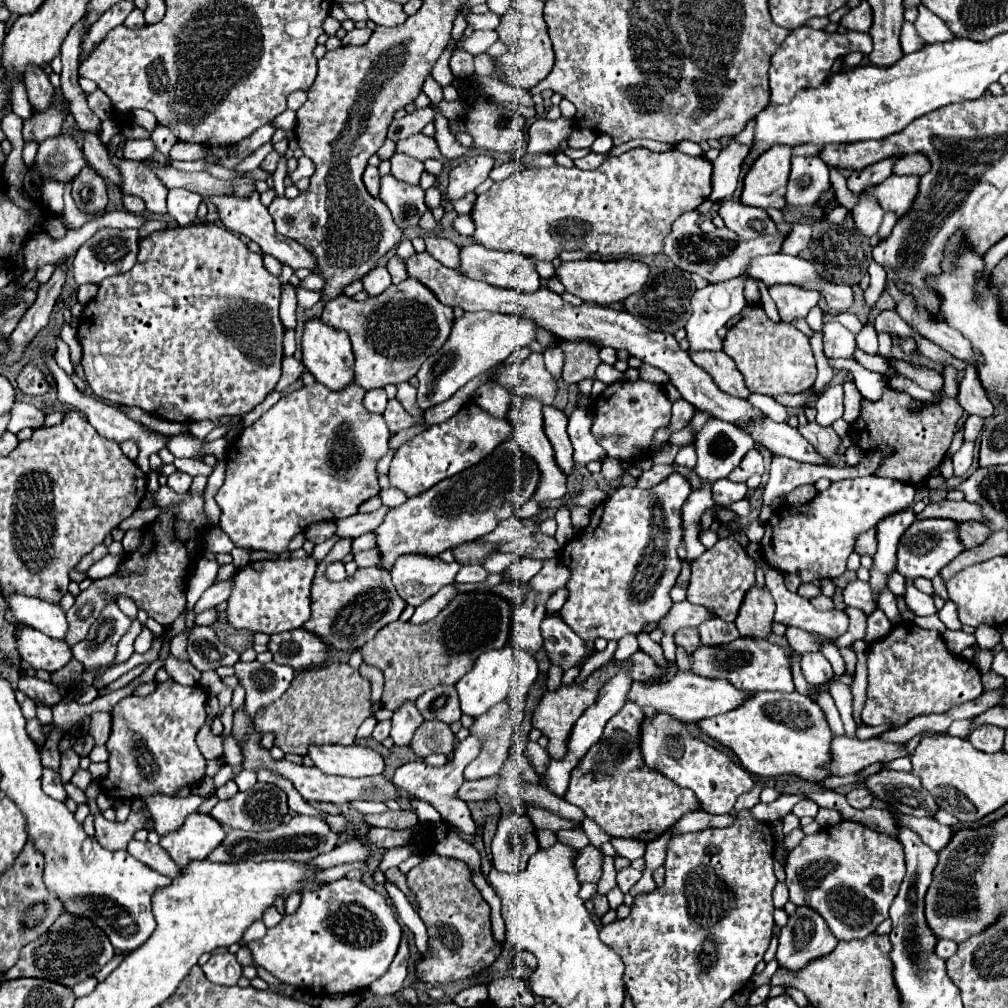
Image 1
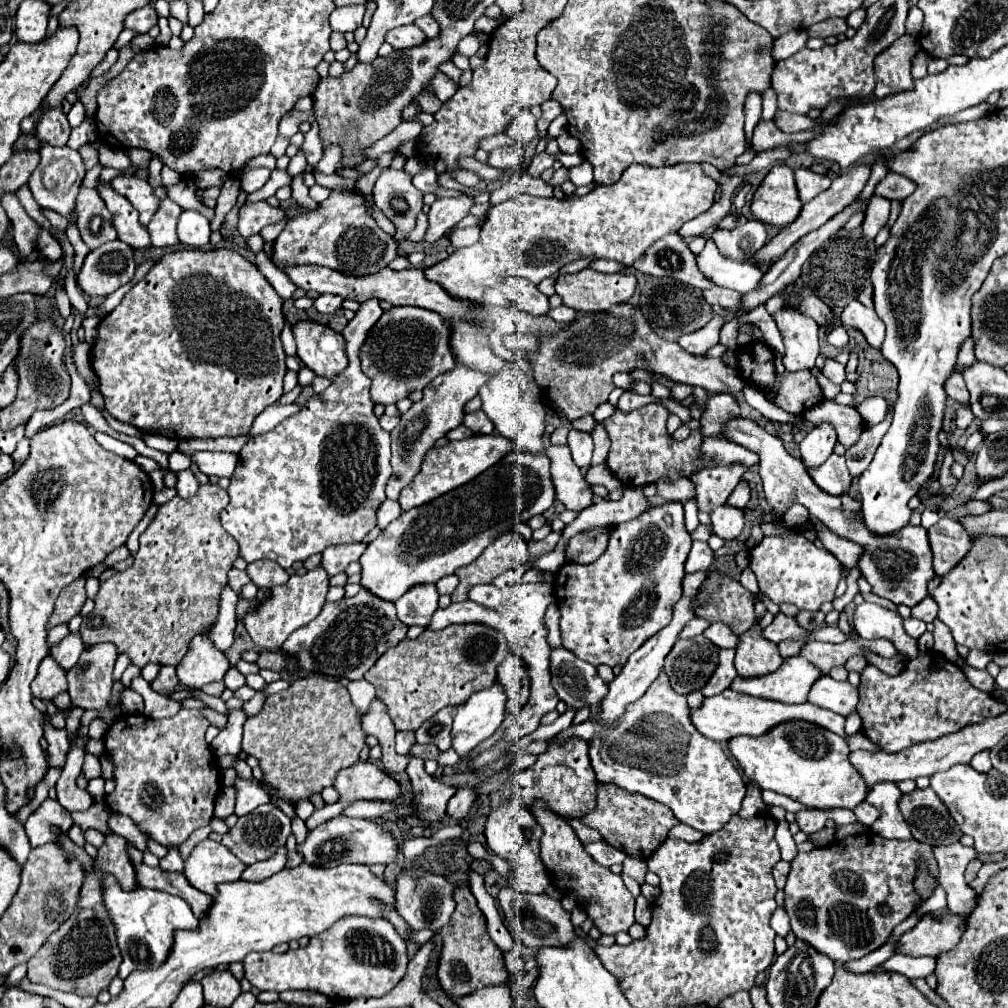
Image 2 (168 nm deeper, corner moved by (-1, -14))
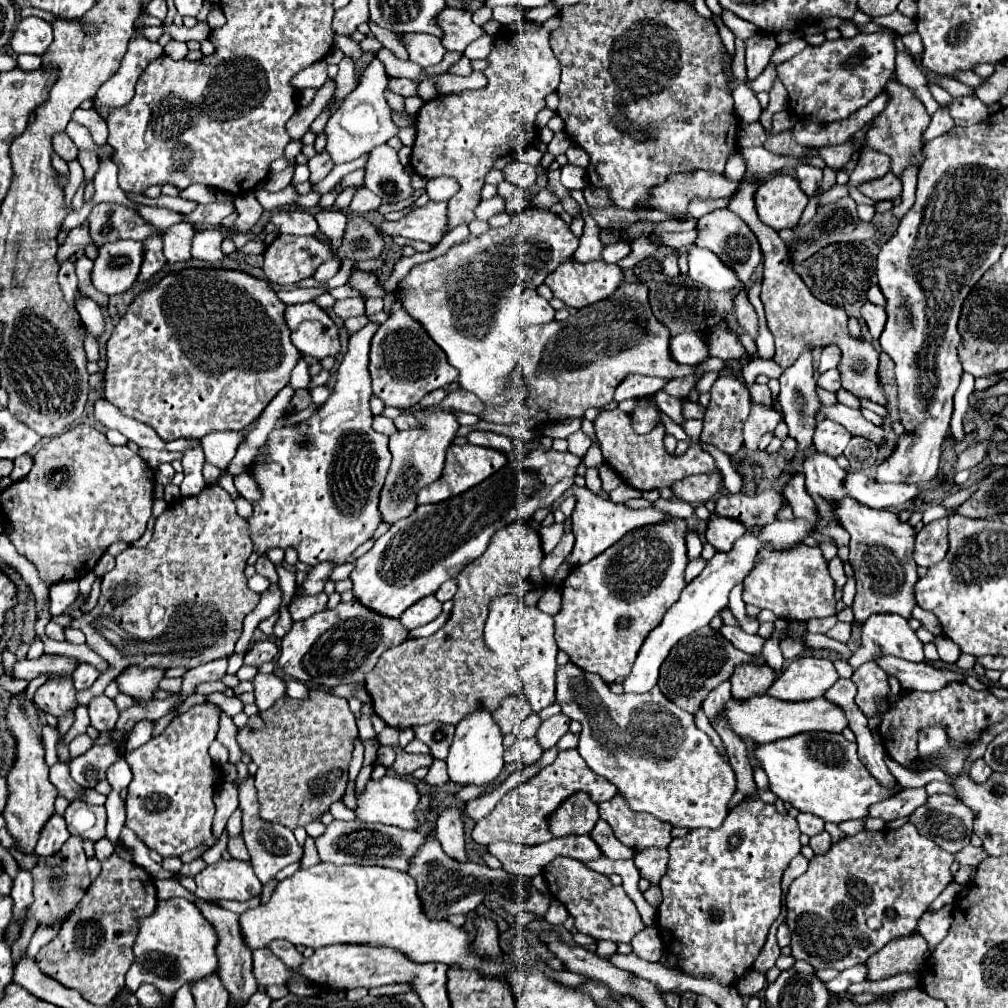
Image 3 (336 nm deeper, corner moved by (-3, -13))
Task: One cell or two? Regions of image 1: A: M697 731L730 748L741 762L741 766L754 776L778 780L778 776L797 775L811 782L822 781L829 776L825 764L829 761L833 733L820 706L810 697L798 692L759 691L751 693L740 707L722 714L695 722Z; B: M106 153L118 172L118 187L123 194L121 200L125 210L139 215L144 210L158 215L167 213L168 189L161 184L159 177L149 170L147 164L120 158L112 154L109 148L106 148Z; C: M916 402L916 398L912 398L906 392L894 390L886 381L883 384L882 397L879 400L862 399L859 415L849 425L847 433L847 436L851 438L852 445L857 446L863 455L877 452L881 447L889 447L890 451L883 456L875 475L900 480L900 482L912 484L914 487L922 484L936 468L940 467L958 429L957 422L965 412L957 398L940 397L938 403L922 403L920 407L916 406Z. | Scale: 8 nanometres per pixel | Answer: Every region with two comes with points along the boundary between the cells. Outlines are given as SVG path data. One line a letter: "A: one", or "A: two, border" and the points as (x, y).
A: one
B: two, border (123, 194), (130, 193), (138, 196), (143, 201), (146, 209)
C: one

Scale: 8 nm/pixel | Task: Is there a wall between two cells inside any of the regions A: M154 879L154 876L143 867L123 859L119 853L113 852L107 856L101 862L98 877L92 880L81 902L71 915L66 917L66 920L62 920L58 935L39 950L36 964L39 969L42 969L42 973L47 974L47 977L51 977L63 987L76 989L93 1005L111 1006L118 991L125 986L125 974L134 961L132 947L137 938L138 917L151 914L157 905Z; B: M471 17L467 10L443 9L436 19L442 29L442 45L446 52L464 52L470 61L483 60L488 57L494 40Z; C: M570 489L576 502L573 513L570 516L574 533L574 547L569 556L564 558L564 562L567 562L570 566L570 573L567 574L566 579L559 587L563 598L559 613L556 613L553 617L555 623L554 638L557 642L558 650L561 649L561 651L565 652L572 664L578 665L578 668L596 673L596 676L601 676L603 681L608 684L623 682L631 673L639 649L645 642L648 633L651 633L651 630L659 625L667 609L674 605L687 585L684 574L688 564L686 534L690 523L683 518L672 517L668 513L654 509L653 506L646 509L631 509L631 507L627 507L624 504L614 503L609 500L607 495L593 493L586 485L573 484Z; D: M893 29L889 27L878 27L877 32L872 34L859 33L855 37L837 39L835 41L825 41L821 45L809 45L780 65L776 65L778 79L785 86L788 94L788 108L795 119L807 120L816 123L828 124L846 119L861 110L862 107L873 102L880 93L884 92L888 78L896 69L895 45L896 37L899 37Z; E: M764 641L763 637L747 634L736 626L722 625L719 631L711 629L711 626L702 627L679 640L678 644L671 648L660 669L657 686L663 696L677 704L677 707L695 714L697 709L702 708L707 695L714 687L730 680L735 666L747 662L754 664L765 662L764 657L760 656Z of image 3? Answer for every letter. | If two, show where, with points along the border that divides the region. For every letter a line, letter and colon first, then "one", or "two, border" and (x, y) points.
A: one
B: two, border (487, 34), (475, 39), (464, 52)
C: two, border (670, 516), (667, 516), (659, 523), (635, 527), (593, 559), (570, 568)
D: one
E: two, border (718, 631), (737, 648), (748, 654), (759, 656)

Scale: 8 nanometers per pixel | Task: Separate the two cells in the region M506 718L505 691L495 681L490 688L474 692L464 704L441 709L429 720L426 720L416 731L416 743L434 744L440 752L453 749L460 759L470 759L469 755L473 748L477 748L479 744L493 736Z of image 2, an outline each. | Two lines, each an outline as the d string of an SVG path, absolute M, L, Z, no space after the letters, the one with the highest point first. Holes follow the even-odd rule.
M495 684L488 689L474 692L467 702L454 707L452 723L452 749L459 758L470 759L473 748L488 740L495 731L500 729L506 715L506 695L500 684Z
M446 707L416 731L416 743L434 744L440 752L452 749L452 723L454 707Z

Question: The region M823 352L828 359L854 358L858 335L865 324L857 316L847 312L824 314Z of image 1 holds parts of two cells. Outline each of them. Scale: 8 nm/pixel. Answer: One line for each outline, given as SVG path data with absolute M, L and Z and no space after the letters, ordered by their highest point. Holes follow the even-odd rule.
M840 312L836 314L824 314L822 316L823 323L837 322L848 328L853 334L858 335L862 329L865 327L865 324L862 323L857 316L847 312Z
M837 322L824 323L823 325L824 355L828 359L854 358L857 346L856 335Z

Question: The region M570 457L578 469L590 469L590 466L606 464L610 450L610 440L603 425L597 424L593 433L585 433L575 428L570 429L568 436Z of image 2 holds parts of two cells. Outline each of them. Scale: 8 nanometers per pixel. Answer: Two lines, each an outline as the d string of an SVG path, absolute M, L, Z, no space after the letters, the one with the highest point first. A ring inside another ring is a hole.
M597 424L591 437L594 440L594 450L591 457L590 466L606 464L608 452L610 450L610 440L603 425Z
M575 428L570 429L568 436L568 447L570 457L578 466L578 469L590 469L591 457L594 450L594 440L591 434L579 431Z

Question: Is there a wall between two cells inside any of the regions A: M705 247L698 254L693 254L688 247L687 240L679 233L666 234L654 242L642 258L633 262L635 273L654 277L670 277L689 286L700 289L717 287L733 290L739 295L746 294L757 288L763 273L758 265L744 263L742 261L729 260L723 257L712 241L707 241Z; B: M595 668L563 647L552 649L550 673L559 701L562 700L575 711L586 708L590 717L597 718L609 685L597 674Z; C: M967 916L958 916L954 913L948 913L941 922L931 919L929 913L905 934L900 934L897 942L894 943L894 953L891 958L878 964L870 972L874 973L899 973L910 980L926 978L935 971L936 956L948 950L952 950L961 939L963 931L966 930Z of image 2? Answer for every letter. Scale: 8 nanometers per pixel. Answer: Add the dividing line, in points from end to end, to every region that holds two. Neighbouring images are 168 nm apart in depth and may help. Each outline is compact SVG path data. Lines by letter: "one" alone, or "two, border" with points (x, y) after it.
A: two, border (696, 255), (696, 268), (714, 286)
B: one
C: two, border (893, 953), (914, 956), (935, 957)

